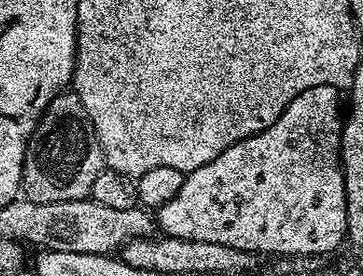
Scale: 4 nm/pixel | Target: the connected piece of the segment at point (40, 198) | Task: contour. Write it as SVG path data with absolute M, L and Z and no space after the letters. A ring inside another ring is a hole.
M60 91L50 101L39 117L39 124L27 139L27 149L23 153L22 192L26 200L33 203L61 203L69 199L88 200L93 187L93 179L105 168L103 150L99 148L95 134L87 126L85 109L81 107L81 99L74 91Z

